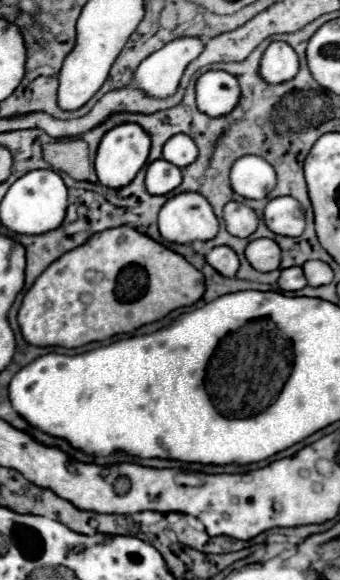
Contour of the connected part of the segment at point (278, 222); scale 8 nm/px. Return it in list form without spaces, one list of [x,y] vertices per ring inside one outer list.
[[[280,196],[268,202],[264,222],[274,234],[300,236],[304,232],[304,210],[292,196]]]

